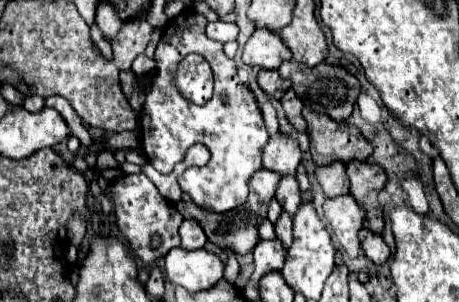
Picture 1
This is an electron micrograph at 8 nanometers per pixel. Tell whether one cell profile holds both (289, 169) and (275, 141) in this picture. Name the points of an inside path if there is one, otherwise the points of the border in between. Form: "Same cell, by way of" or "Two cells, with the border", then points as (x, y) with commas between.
Same cell, by way of (284, 150)

